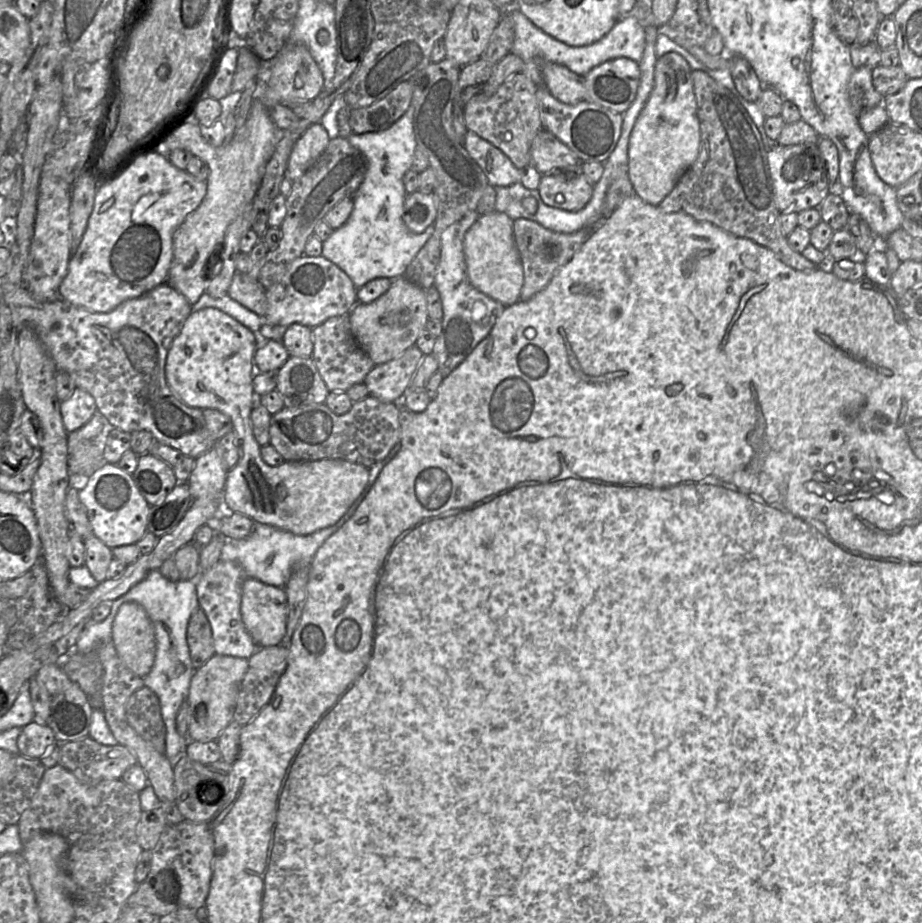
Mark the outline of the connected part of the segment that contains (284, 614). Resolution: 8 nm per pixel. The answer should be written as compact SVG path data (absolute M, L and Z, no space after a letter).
M245 578L241 598L242 621L258 647L285 644L287 639L288 603L285 590L255 578Z

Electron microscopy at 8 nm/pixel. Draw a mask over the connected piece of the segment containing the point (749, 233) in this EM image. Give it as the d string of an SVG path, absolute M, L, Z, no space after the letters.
M692 70L691 77L700 125L699 155L658 208L665 213L689 214L734 236L750 239L770 249L783 263L796 270L817 268L789 246L781 230L781 212L774 200L767 152L750 115L729 89L706 72Z

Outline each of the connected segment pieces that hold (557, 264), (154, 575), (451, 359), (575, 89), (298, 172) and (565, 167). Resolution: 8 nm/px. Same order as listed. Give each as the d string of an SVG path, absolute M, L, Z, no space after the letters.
M520 218L514 220L514 240L524 270L520 300L528 300L546 287L558 269L569 262L573 255L581 248L593 230L595 228L584 227L573 233L558 233L546 229L537 222L529 219Z
M152 570L147 576L134 585L126 594L111 603L109 615L100 622L90 621L82 630L77 642L76 651L81 654L95 655L99 645L112 641L112 626L120 606L125 602L136 602L146 611L155 633L156 655L151 671L144 676L144 686L150 688L158 697L161 715L166 728L165 755L172 768L182 756L188 744L188 737L183 737L176 730L178 711L187 699L190 682L195 668L192 665L187 643L187 627L193 612L199 608L196 584L193 580L180 579L172 582L166 579L159 570Z
M472 211L441 233L440 261L436 268L434 286L443 307L442 332L436 338L433 354L438 361L438 371L448 376L475 349L491 331L506 306L474 288L467 276L463 250L464 236L479 217Z
M545 62L541 68L543 85L560 102L575 105L586 96L585 79L567 67Z
M321 123L310 125L292 148L285 176L292 182L300 178L326 150L329 140Z
M542 129L530 147L532 165L542 174L563 171L571 175L582 174L583 161L551 132Z

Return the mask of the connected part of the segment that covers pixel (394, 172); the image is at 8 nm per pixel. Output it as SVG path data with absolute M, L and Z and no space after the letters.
M410 104L404 115L388 129L377 133L351 134L346 138L368 160L368 169L357 191L348 220L323 241L322 256L340 267L359 289L379 277L395 279L403 276L407 266L434 234L430 225L422 233L410 232L403 222L403 206L407 192L404 174L411 169L417 149L413 129L414 107Z

